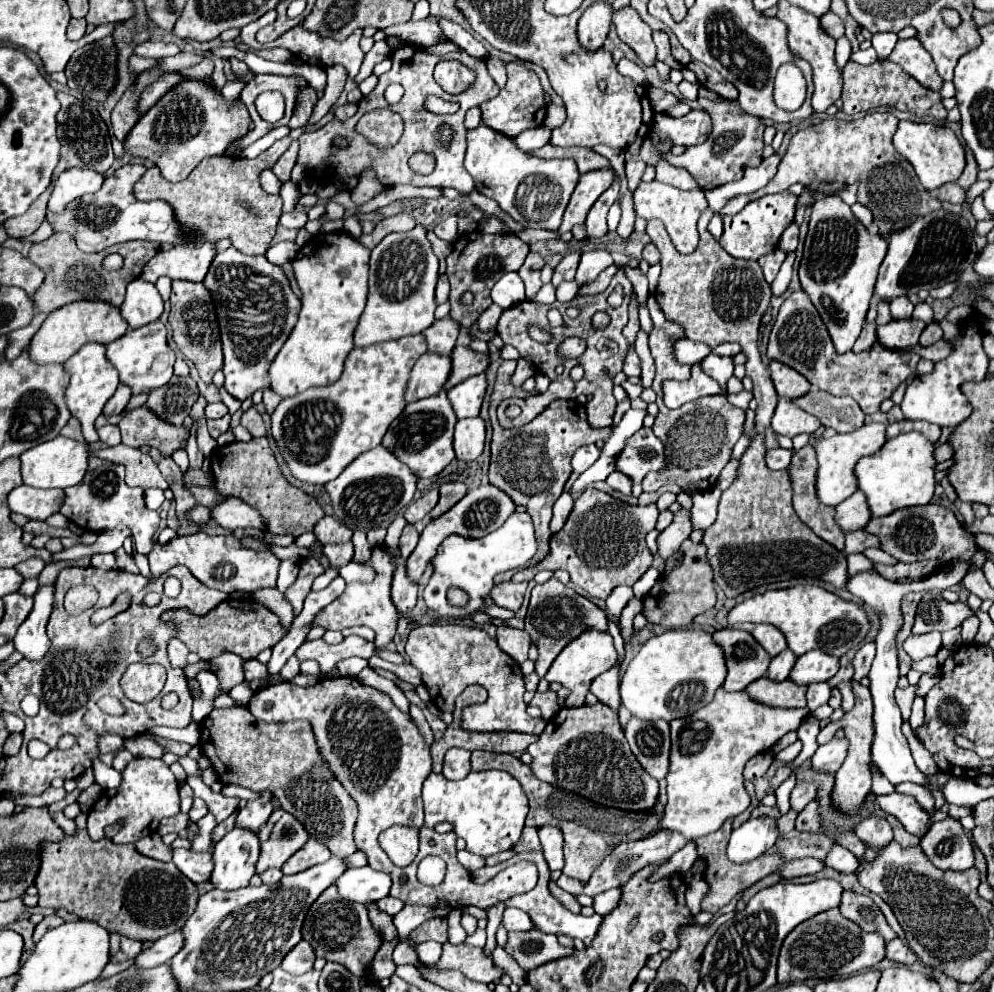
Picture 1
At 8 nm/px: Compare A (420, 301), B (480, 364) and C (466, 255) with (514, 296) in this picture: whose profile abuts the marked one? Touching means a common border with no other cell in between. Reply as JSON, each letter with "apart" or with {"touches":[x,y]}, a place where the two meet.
{"A":"apart","B":"apart","C":{"touches":[497,281]}}

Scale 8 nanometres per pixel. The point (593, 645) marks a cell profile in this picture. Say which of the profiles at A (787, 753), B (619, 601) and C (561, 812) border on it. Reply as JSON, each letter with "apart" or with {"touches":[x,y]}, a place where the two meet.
{"A":"apart","B":"apart","C":"apart"}

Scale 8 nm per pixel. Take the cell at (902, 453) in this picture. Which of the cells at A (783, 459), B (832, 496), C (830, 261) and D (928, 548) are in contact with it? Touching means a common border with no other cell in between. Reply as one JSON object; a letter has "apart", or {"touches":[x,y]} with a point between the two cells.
{"A":"apart","B":{"touches":[863,457]},"C":"apart","D":{"touches":[899,509]}}

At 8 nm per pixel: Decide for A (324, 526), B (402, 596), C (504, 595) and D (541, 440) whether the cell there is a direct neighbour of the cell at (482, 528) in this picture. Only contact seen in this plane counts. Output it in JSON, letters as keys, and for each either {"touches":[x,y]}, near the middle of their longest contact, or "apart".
{"A":"apart","B":{"touches":[407,574]},"C":"apart","D":{"touches":[503,492]}}

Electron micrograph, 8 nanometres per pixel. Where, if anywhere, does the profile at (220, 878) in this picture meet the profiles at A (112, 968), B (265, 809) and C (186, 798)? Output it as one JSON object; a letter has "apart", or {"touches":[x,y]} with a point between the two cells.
{"A":"apart","B":{"touches":[246,828]},"C":"apart"}

